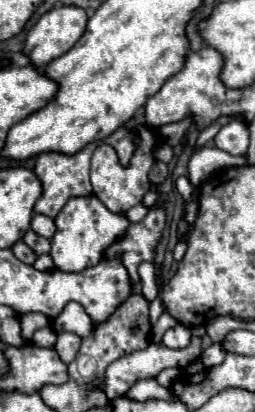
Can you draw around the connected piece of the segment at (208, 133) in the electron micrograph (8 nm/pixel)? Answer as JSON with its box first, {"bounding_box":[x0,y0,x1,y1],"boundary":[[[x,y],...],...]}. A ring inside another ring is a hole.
{"bounding_box":[196,117,236,145],"boundary":[[[220,117],[214,125],[210,125],[210,127],[206,127],[200,135],[198,135],[198,139],[196,145],[206,145],[206,141],[212,141],[214,139],[214,135],[218,133],[218,129],[222,127],[222,125],[226,125],[230,119],[236,119],[236,117]]]}

